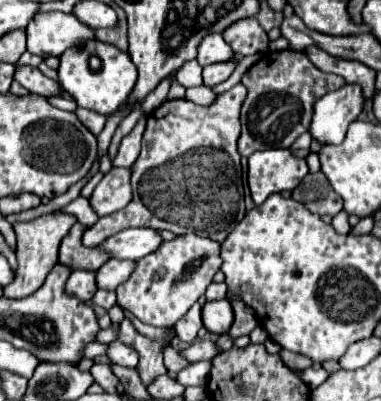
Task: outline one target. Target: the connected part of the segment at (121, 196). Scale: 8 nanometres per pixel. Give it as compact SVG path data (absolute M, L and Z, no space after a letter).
M112 168L108 174L104 174L90 198L90 204L94 204L98 216L112 214L132 200L130 176L132 168Z

